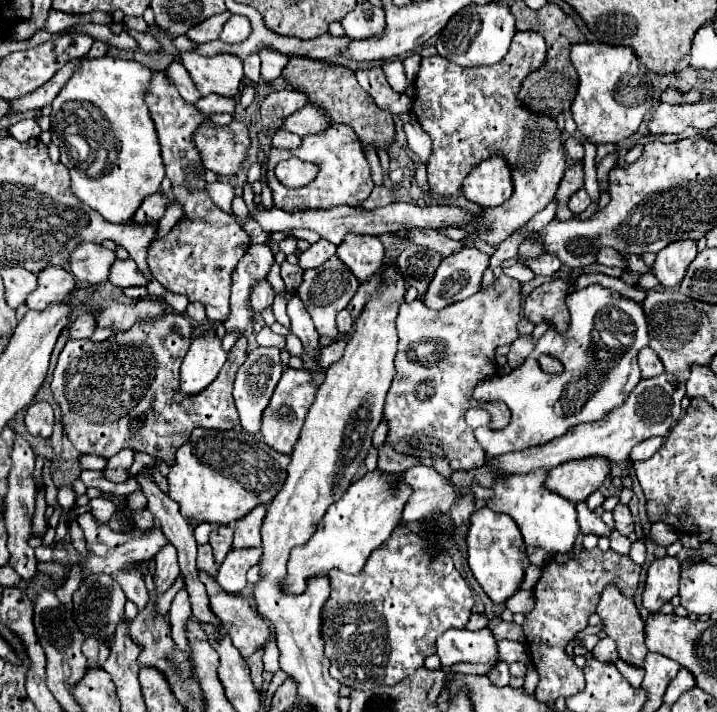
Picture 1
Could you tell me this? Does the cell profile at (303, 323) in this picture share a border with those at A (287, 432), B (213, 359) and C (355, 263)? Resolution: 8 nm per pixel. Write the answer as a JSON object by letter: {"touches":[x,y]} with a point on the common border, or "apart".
{"A":{"touches":[311,370]},"B":"apart","C":"apart"}

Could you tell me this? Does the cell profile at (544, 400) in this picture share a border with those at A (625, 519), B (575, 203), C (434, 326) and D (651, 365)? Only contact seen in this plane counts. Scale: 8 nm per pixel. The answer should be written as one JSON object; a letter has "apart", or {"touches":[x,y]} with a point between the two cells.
{"A":"apart","B":"apart","C":{"touches":[476,385]},"D":{"touches":[638,363]}}

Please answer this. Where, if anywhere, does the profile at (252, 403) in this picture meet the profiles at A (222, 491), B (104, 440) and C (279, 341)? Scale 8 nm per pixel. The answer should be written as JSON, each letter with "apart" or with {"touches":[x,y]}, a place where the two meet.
{"A":{"touches":[250,433]},"B":{"touches":[233,388]},"C":{"touches":[270,347]}}

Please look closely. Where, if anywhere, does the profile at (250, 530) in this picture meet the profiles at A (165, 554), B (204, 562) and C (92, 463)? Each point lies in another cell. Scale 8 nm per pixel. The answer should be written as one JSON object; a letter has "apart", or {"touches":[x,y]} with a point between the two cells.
{"A":"apart","B":"apart","C":"apart"}

